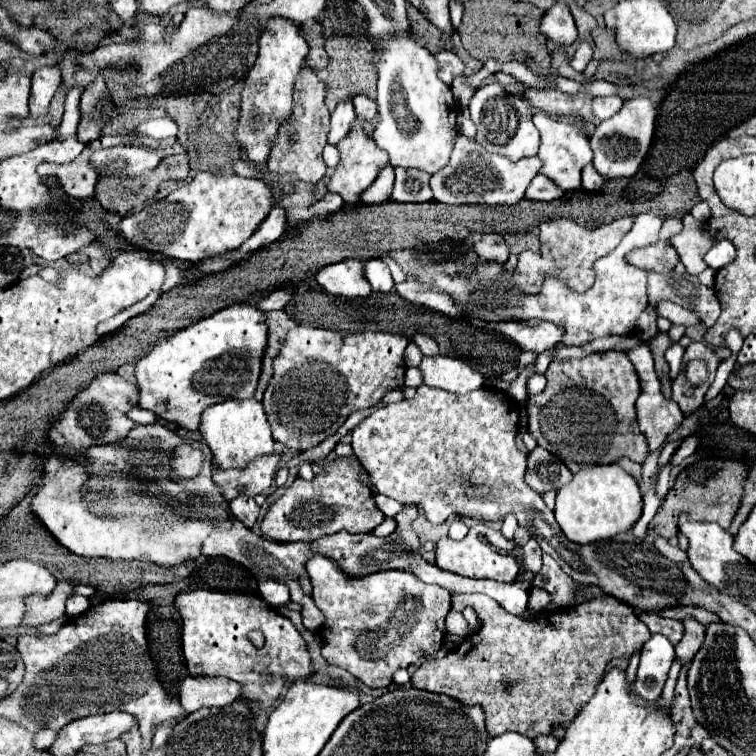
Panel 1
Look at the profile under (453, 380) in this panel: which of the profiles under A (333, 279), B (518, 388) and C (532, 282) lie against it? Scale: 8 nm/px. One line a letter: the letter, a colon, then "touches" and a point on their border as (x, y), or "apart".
A: apart
B: apart
C: apart

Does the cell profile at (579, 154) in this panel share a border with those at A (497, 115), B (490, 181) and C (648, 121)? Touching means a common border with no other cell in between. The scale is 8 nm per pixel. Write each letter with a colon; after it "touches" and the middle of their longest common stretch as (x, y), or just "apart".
A: touches (539, 137)
B: touches (542, 162)
C: touches (591, 149)

